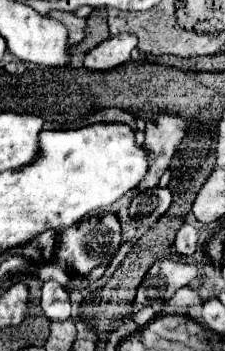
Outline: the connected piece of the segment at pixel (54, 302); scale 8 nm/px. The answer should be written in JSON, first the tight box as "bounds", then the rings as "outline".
{"bounds":[42,281,70,321],"outline":[[[46,281],[42,285],[42,309],[50,321],[70,319],[70,297],[56,281]]]}

